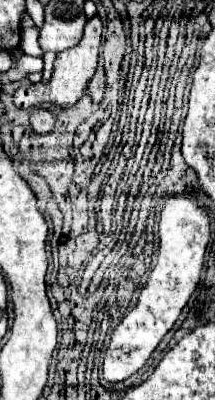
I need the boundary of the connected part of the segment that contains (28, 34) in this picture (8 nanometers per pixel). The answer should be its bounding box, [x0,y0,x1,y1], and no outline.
[20,27,43,53]

